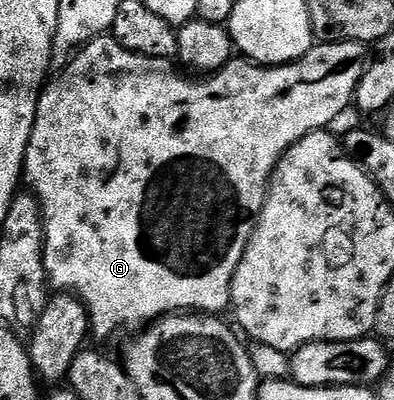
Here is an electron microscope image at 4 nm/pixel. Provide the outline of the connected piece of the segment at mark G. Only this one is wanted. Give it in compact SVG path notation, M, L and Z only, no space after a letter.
M105 35L95 37L89 45L84 45L80 48L76 56L69 61L68 66L59 70L59 72L45 84L44 91L40 95L36 118L34 119L34 131L30 131L30 143L26 147L22 181L30 190L32 196L36 198L36 202L39 203L40 215L44 219L44 275L47 284L51 286L53 290L62 293L72 293L88 308L90 333L93 338L112 337L119 329L132 329L131 331L136 331L161 317L175 315L185 311L203 311L208 315L216 315L221 312L219 309L227 310L229 306L231 306L232 276L235 275L238 263L242 259L242 255L248 246L248 241L252 238L252 232L256 230L256 219L259 217L260 212L264 210L264 200L268 197L268 183L272 180L272 172L276 169L276 164L282 159L282 155L291 145L298 143L298 139L302 139L308 133L327 130L329 128L328 124L330 124L331 121L338 120L339 117L343 115L344 108L346 108L347 105L351 106L353 104L356 96L356 88L366 68L366 53L364 57L364 49L365 46L359 41L316 43L313 44L311 51L309 51L306 56L292 61L289 65L261 67L247 59L233 59L229 61L223 69L219 69L217 73L205 76L203 79L192 79L196 81L187 81L187 79L183 77L185 74L181 72L171 60L147 57L146 55L138 55L134 51L126 51L126 47L122 47L122 43L118 43L111 35Z

